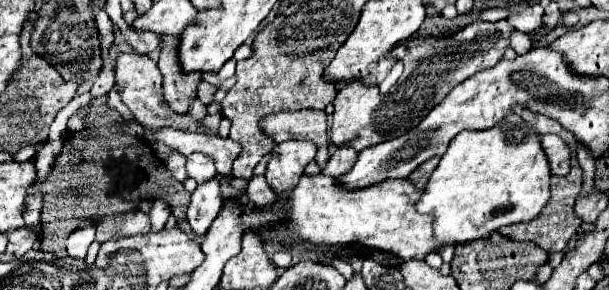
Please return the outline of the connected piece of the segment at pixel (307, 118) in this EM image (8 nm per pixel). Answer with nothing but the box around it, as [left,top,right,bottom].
[262,109,328,169]

